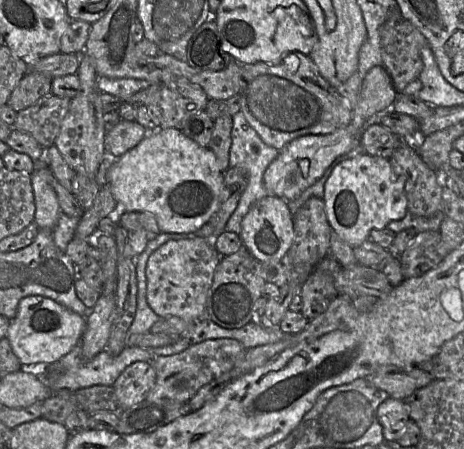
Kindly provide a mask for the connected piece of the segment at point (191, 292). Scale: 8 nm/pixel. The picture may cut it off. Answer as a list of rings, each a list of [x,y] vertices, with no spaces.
[[[194,237],[164,243],[147,261],[146,295],[149,306],[160,318],[177,317],[193,321],[204,317],[214,271],[221,257],[212,239]]]

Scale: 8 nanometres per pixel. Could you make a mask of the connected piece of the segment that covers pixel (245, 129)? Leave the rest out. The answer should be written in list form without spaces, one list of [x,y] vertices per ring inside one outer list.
[[[242,111],[237,112],[233,117],[230,147],[230,167],[242,168],[247,174],[247,186],[243,191],[237,208],[229,218],[226,230],[236,234],[241,233],[241,223],[251,206],[259,199],[273,195],[264,185],[263,176],[267,167],[277,157],[279,151],[265,144],[257,132],[250,126]]]

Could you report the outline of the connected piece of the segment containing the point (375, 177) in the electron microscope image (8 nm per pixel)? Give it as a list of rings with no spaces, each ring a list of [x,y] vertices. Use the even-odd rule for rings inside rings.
[[[368,153],[343,160],[333,168],[324,186],[323,201],[330,226],[352,248],[368,240],[372,230],[384,229],[389,222],[404,218],[408,212],[403,182],[389,159]]]

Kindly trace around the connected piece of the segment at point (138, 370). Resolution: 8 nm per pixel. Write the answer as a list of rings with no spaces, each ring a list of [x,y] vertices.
[[[136,361],[126,367],[113,384],[120,409],[145,401],[155,382],[156,372],[152,363]]]

